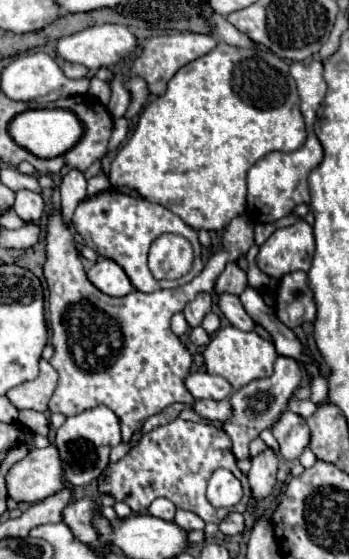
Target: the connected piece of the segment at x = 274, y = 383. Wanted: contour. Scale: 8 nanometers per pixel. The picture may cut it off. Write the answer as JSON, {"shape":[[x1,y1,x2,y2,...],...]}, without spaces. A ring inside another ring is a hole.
{"shape":[[278,357,276,363,274,363,274,373,268,379,256,379,256,381,244,385,242,389,238,389,230,397,232,415,230,415,228,421,222,423,222,429,234,441,236,459,248,457,250,441,256,439,260,435,260,431,270,429,280,419,280,415,288,409,288,399,296,391,296,387,300,385,300,381,302,381,302,371,300,371,298,361,290,359,290,357]]}

